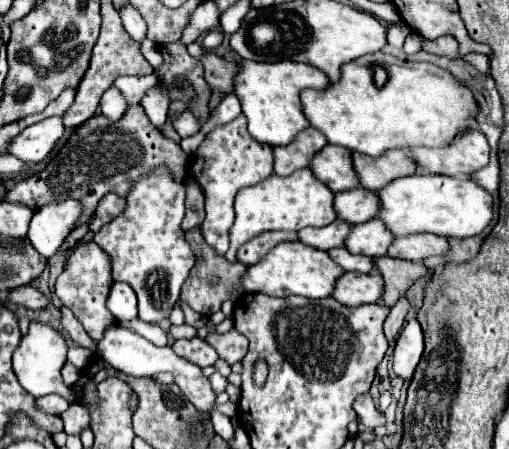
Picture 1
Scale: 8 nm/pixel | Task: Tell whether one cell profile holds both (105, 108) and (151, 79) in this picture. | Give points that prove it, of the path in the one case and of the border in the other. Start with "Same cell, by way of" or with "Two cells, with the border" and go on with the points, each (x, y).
Two cells, with the border (114, 85), (116, 86), (116, 88), (119, 88), (125, 94), (125, 97), (128, 99), (129, 106)

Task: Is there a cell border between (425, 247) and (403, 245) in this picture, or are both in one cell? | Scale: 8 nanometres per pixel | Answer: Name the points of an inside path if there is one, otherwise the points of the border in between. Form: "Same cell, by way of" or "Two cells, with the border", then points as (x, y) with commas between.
Same cell, by way of (414, 243)

